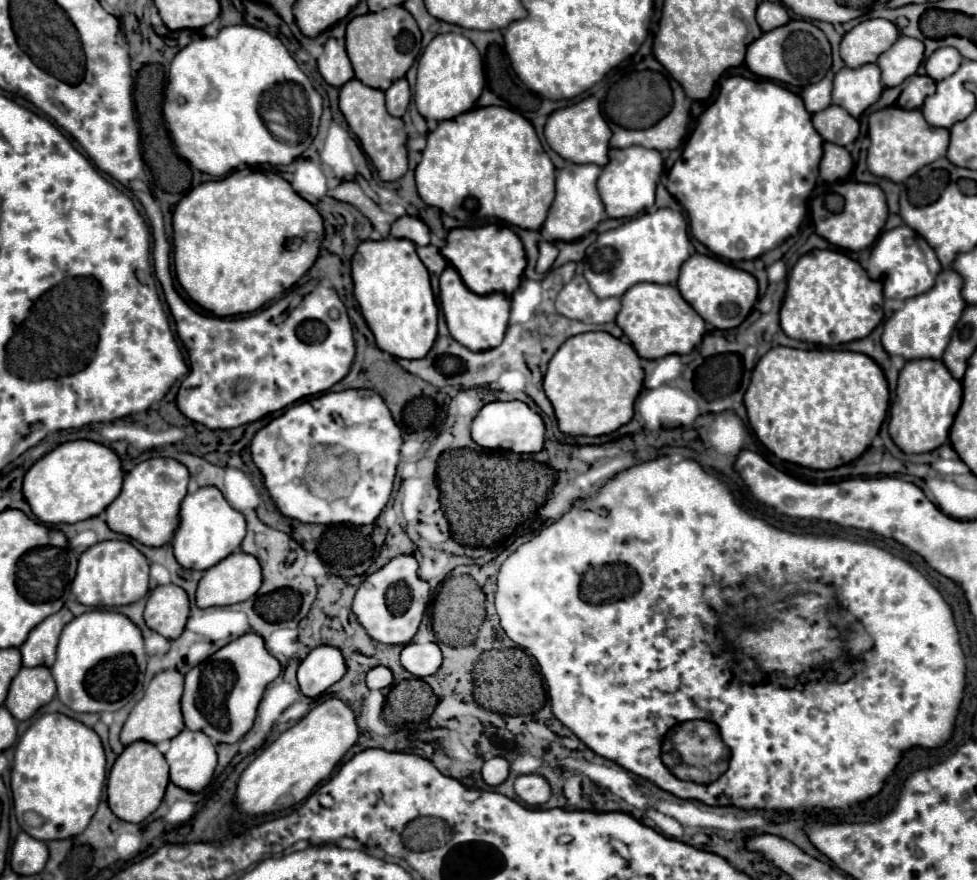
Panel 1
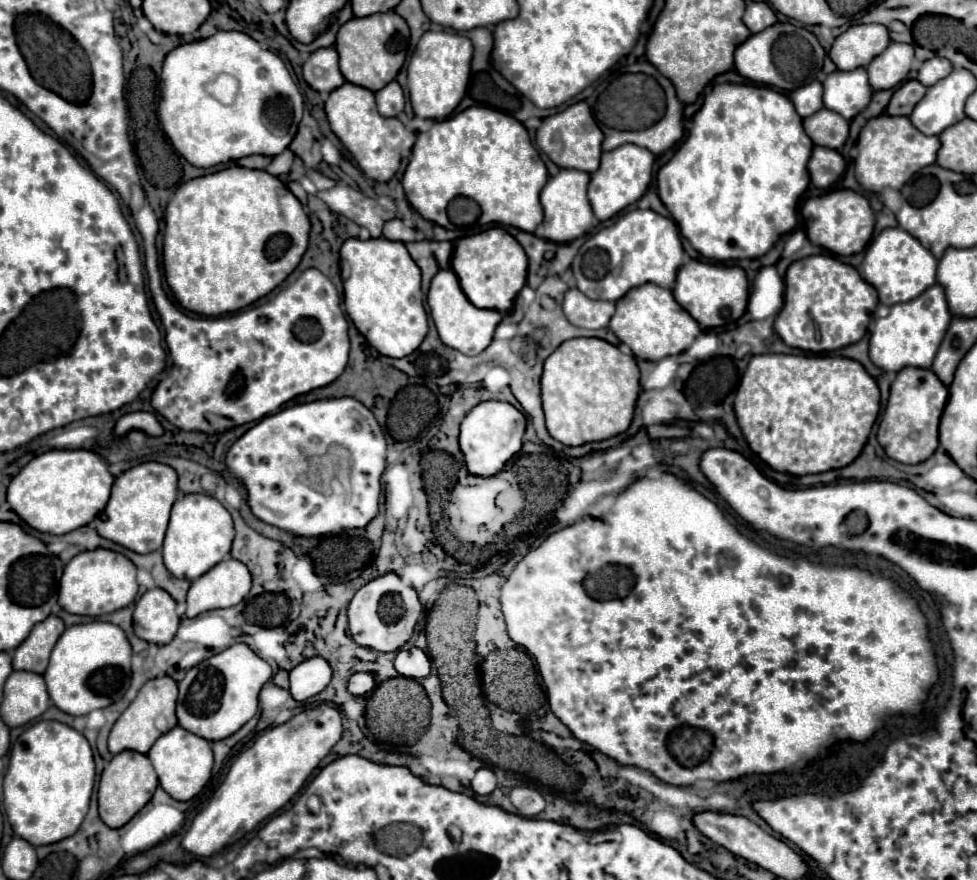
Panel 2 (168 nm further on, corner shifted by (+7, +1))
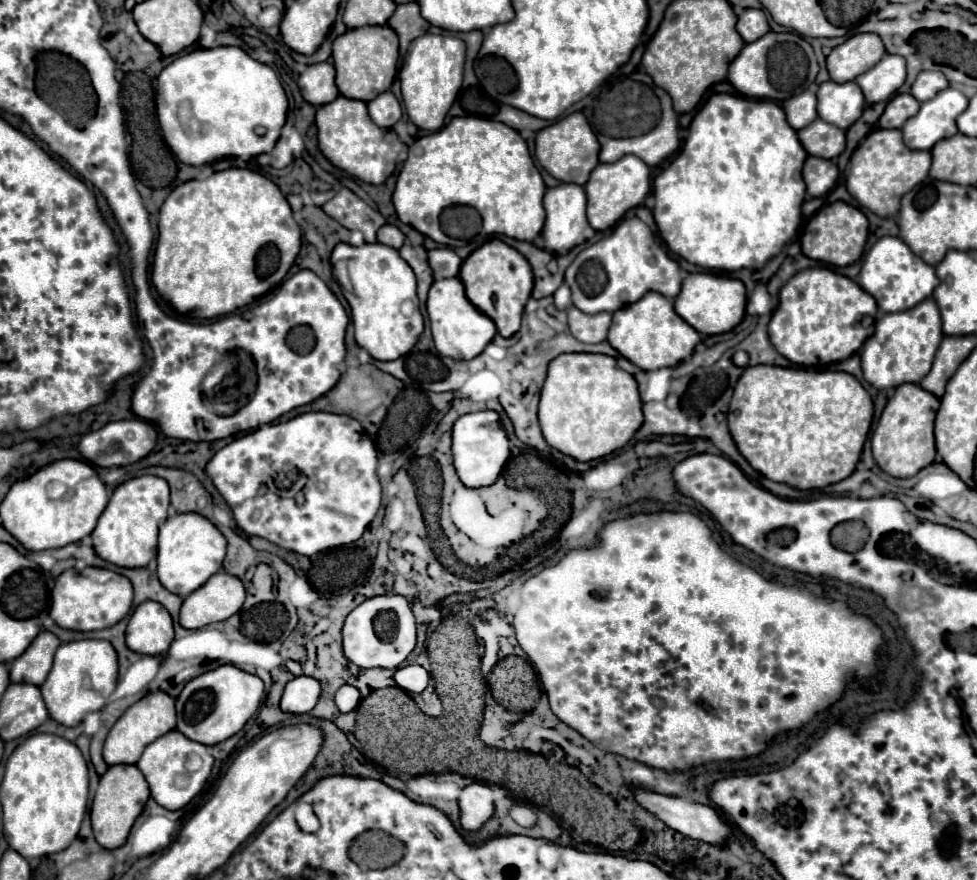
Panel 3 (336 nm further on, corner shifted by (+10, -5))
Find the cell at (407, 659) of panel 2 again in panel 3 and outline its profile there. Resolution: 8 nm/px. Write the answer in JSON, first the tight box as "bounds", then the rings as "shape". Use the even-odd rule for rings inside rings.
{"bounds":[395,663,429,693],"shape":[[[409,663],[395,671],[395,683],[407,693],[421,693],[429,683],[429,673],[419,663]]]}

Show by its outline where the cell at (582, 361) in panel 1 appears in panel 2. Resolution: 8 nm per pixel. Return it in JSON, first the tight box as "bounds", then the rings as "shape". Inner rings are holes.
{"bounds":[542,339,640,447],"shape":[[[568,339],[564,341],[544,363],[542,375],[542,409],[546,415],[548,433],[570,447],[578,447],[592,441],[604,441],[624,433],[632,419],[640,393],[640,371],[632,355],[622,353],[618,347],[602,339]]]}

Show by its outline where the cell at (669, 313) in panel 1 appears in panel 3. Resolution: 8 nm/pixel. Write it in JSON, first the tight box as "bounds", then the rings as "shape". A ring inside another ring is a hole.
{"bounds":[607,291,701,371],"shape":[[[651,291],[645,293],[639,301],[625,305],[623,309],[613,313],[613,323],[607,341],[639,369],[653,371],[677,365],[687,359],[693,353],[695,345],[701,341],[701,335],[675,313],[671,299]]]}

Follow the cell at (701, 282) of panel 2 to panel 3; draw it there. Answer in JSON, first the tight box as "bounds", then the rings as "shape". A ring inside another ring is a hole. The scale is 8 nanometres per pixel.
{"bounds":[675,273,747,335],"shape":[[[689,273],[683,279],[679,297],[675,297],[675,311],[699,333],[717,335],[731,331],[735,325],[741,323],[745,315],[745,303],[747,291],[739,279],[713,273]]]}

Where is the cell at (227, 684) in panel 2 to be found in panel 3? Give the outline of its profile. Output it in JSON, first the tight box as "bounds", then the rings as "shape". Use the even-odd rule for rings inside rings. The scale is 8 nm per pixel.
{"bounds":[177,665,263,745],"shape":[[[221,665],[213,671],[207,671],[191,679],[177,701],[177,731],[181,731],[191,741],[203,745],[217,745],[249,721],[249,717],[259,709],[263,699],[263,681],[257,675],[251,675],[235,665]]]}

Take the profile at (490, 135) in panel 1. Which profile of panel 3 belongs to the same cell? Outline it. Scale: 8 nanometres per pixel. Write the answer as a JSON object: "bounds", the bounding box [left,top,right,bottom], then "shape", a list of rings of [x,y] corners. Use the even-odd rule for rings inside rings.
{"bounds":[393,115,545,247],"shape":[[[465,115],[462,117],[455,117],[449,125],[445,125],[443,129],[435,131],[435,133],[429,133],[429,135],[423,135],[419,139],[415,139],[415,143],[409,147],[409,157],[397,177],[397,187],[395,187],[395,193],[393,193],[393,205],[395,205],[395,211],[399,215],[399,219],[411,227],[415,227],[417,231],[421,231],[423,235],[431,237],[433,241],[437,243],[443,243],[447,247],[455,247],[451,245],[451,237],[447,237],[443,231],[441,231],[441,225],[439,225],[439,215],[441,211],[447,207],[447,205],[471,205],[479,211],[481,219],[483,219],[483,233],[485,235],[507,235],[507,237],[513,237],[513,239],[519,239],[519,241],[533,241],[539,233],[541,233],[541,227],[545,223],[545,209],[543,209],[543,193],[545,193],[545,183],[541,179],[541,173],[537,171],[531,155],[529,155],[529,149],[527,149],[527,143],[525,139],[511,127],[507,127],[505,123],[499,123],[499,121],[493,121],[493,119],[487,119],[484,117],[478,117],[474,115]]]}

